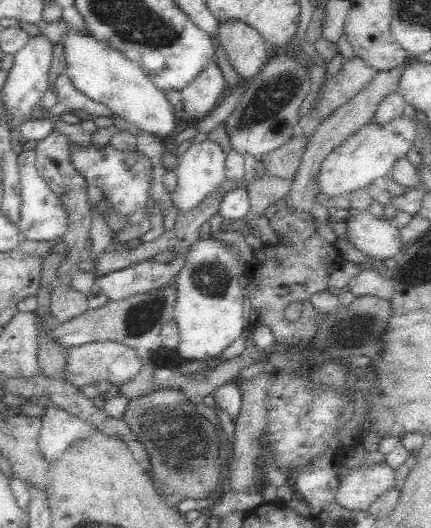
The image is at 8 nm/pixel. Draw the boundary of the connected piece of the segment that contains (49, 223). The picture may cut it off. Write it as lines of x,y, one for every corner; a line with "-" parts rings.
33,149
21,151
17,156
17,160
18,171
21,176
21,199
23,199
19,232
26,240
39,242
59,240
67,230
67,210
46,184
43,177
39,175
36,167
35,151

